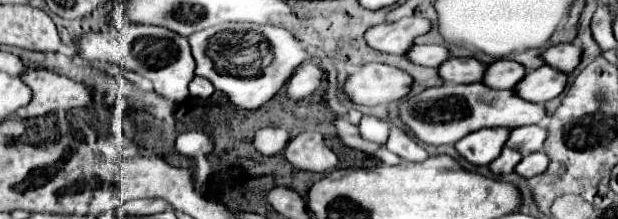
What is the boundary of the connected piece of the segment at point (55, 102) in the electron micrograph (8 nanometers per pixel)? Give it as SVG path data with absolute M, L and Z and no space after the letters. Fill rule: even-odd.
M29 71L21 79L33 89L31 105L17 111L21 119L43 117L57 111L69 113L73 107L93 107L91 89L69 77L51 71Z

